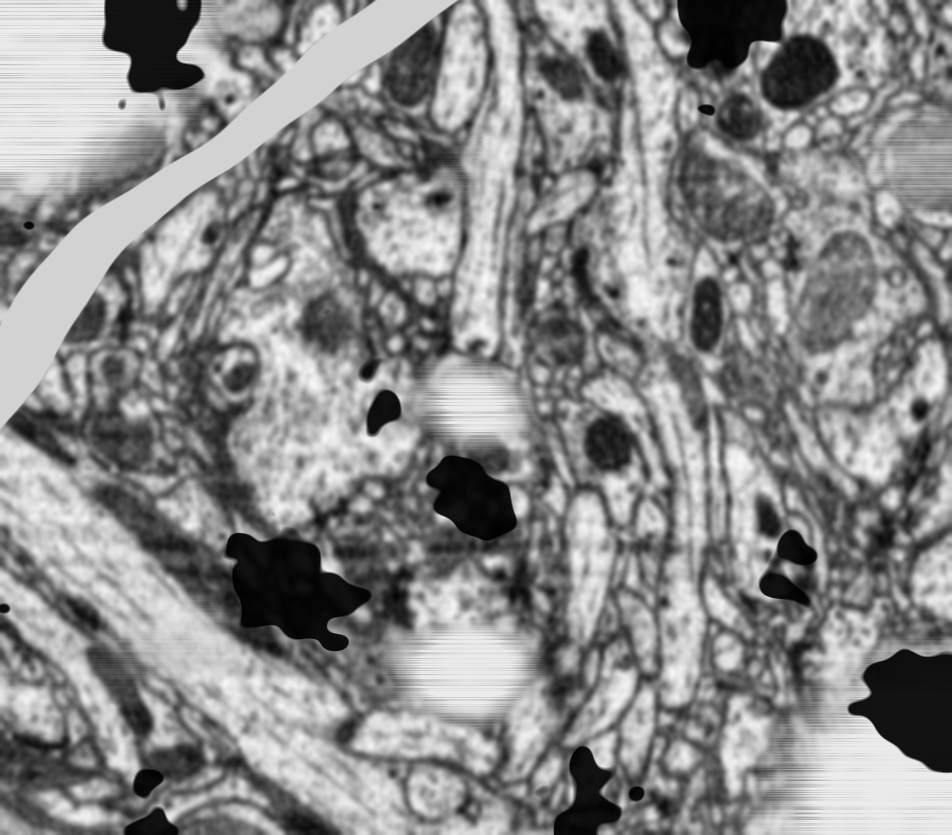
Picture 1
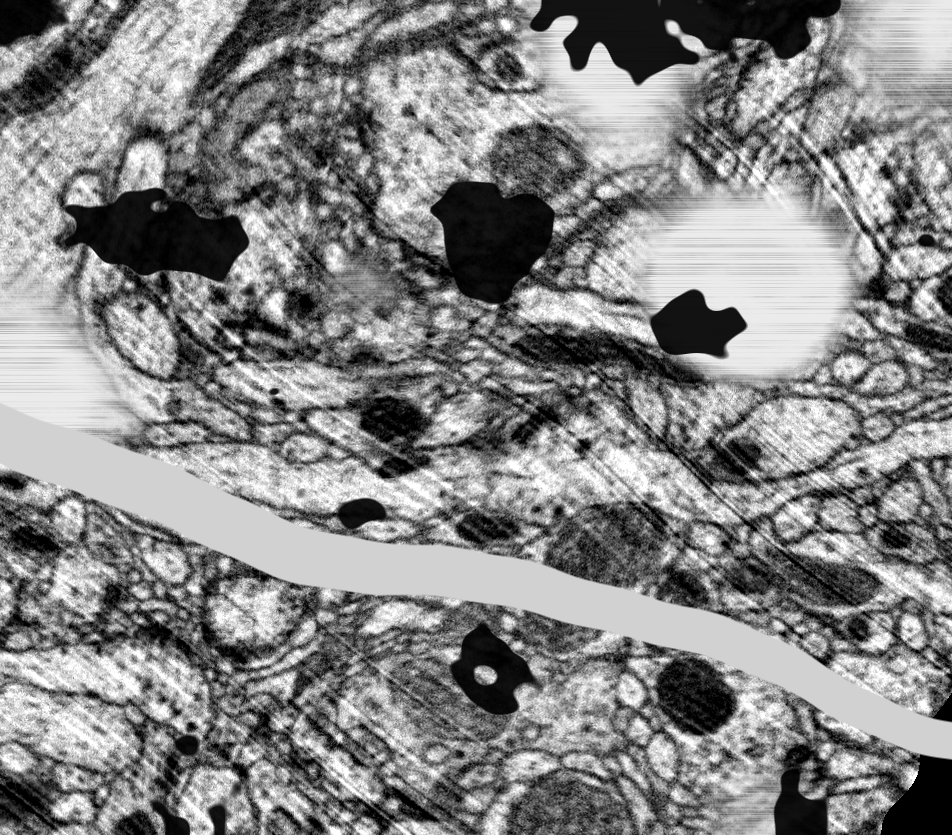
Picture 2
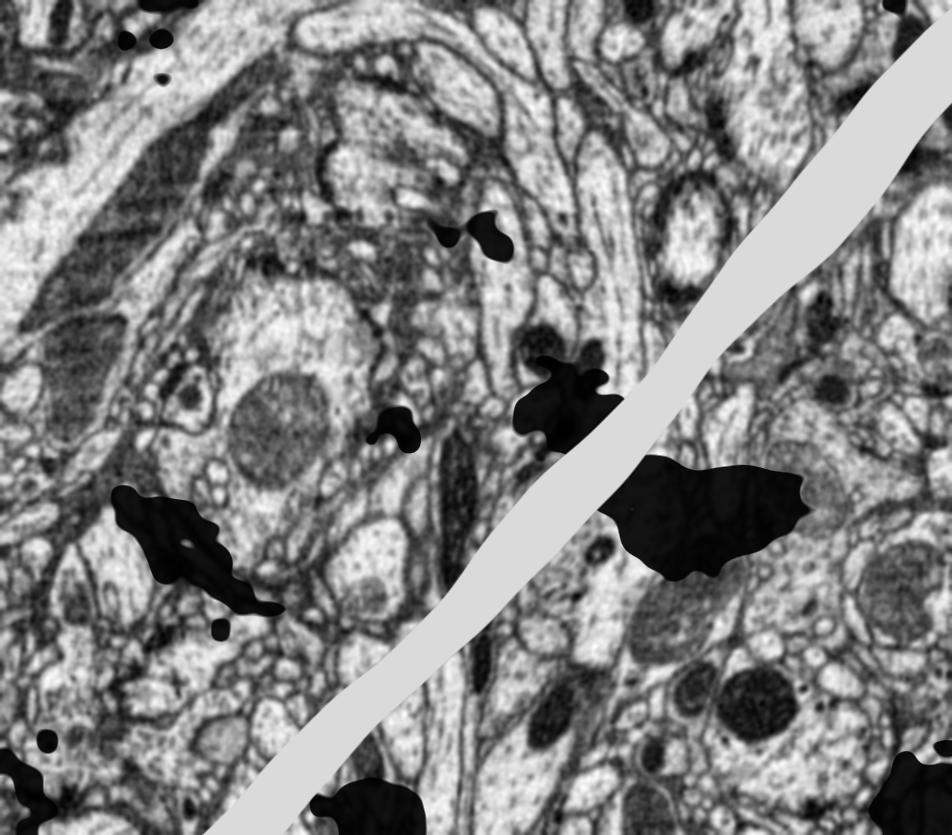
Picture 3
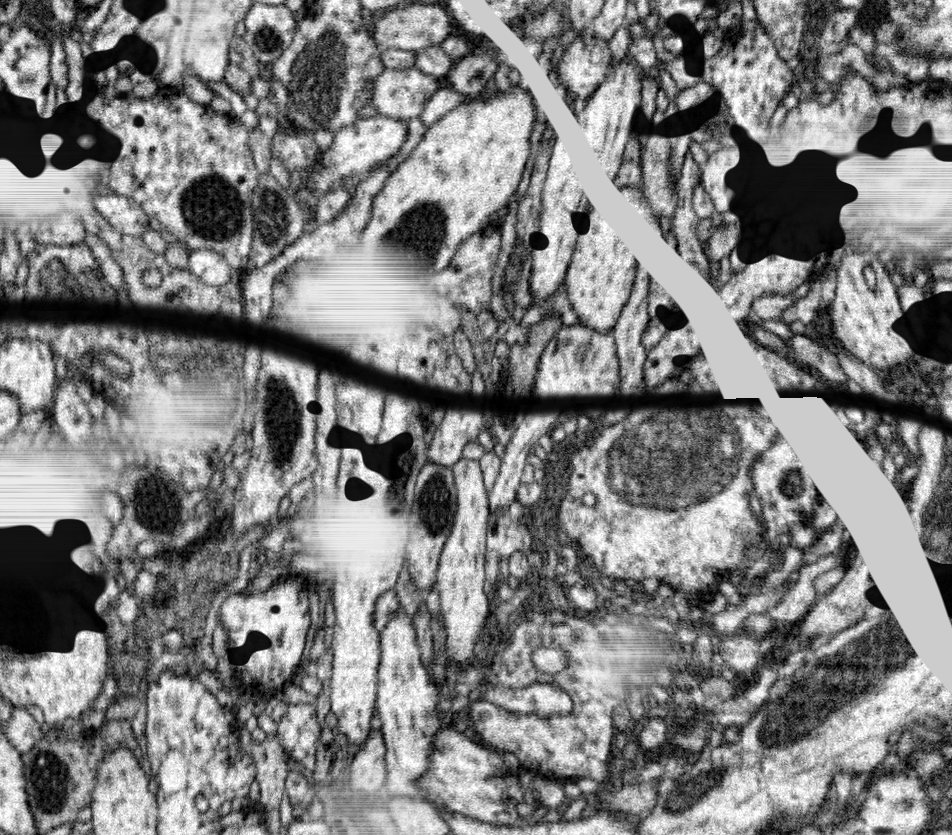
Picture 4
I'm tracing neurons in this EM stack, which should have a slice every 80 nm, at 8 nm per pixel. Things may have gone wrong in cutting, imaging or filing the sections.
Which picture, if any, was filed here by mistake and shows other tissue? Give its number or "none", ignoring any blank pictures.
none

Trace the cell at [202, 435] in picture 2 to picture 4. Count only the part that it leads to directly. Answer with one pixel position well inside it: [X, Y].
[368, 772]

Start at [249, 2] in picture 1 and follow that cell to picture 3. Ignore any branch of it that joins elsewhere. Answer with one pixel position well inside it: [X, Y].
[223, 740]

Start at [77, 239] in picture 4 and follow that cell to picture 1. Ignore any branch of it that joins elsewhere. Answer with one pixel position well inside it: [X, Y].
[892, 122]

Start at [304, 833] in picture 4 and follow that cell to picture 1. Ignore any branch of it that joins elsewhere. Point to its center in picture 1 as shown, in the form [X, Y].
[680, 757]

